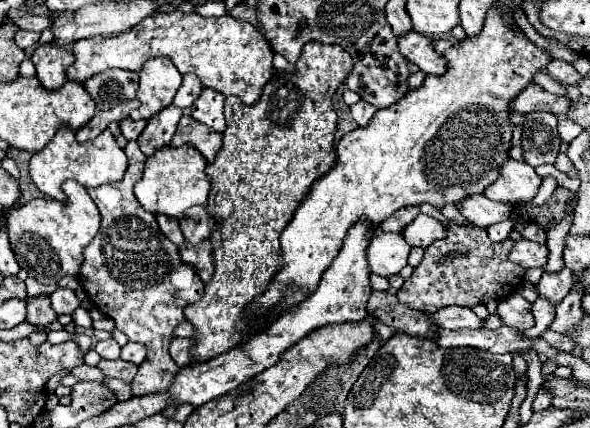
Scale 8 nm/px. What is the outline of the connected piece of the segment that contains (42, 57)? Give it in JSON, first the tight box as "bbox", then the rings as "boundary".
{"bbox":[32,45,74,89],"boundary":[[[38,45],[38,49],[32,53],[32,63],[42,87],[60,89],[66,81],[66,69],[74,63],[74,55],[64,47]]]}

